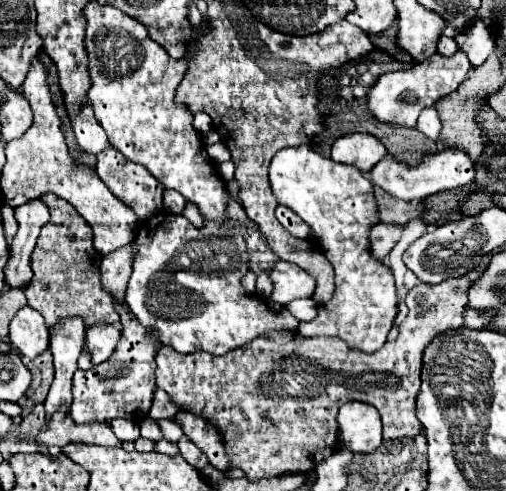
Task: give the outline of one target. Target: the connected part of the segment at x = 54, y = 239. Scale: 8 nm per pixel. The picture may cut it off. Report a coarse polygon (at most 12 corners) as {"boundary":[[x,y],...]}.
{"boundary":[[67,200],[31,255],[29,306],[49,330],[76,316],[119,322],[101,288],[91,226]]}

